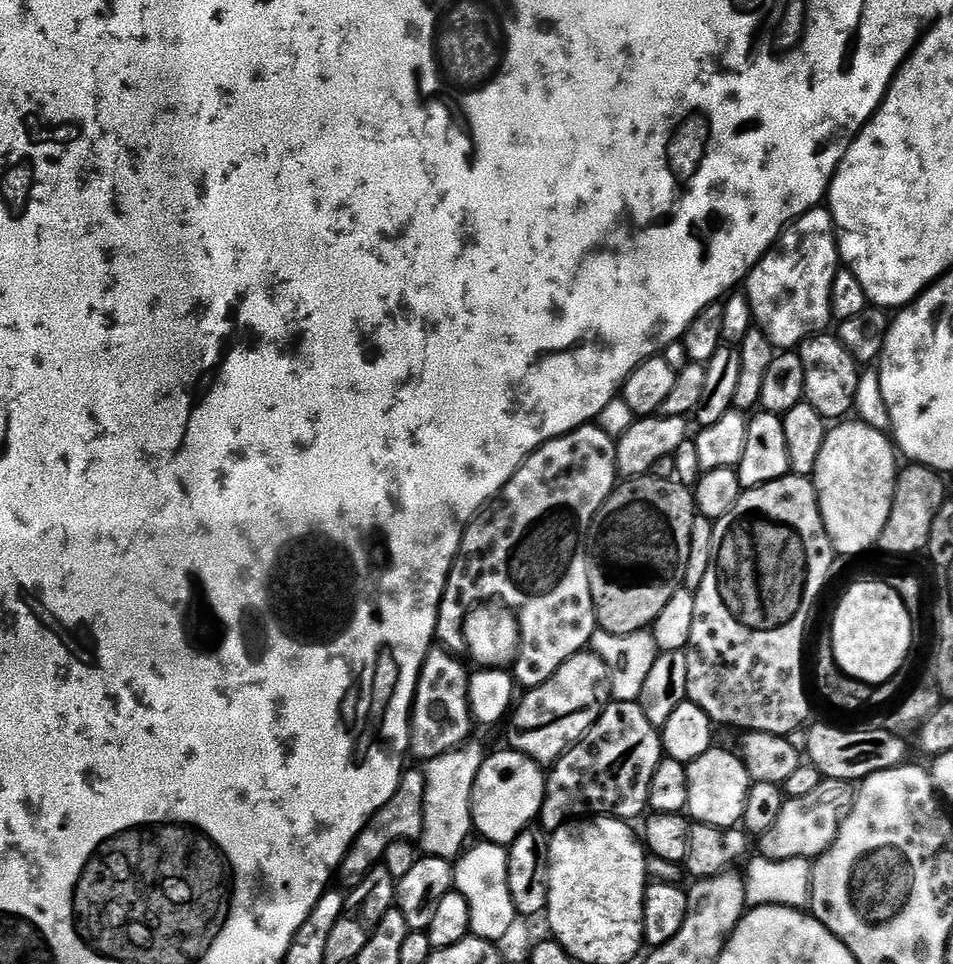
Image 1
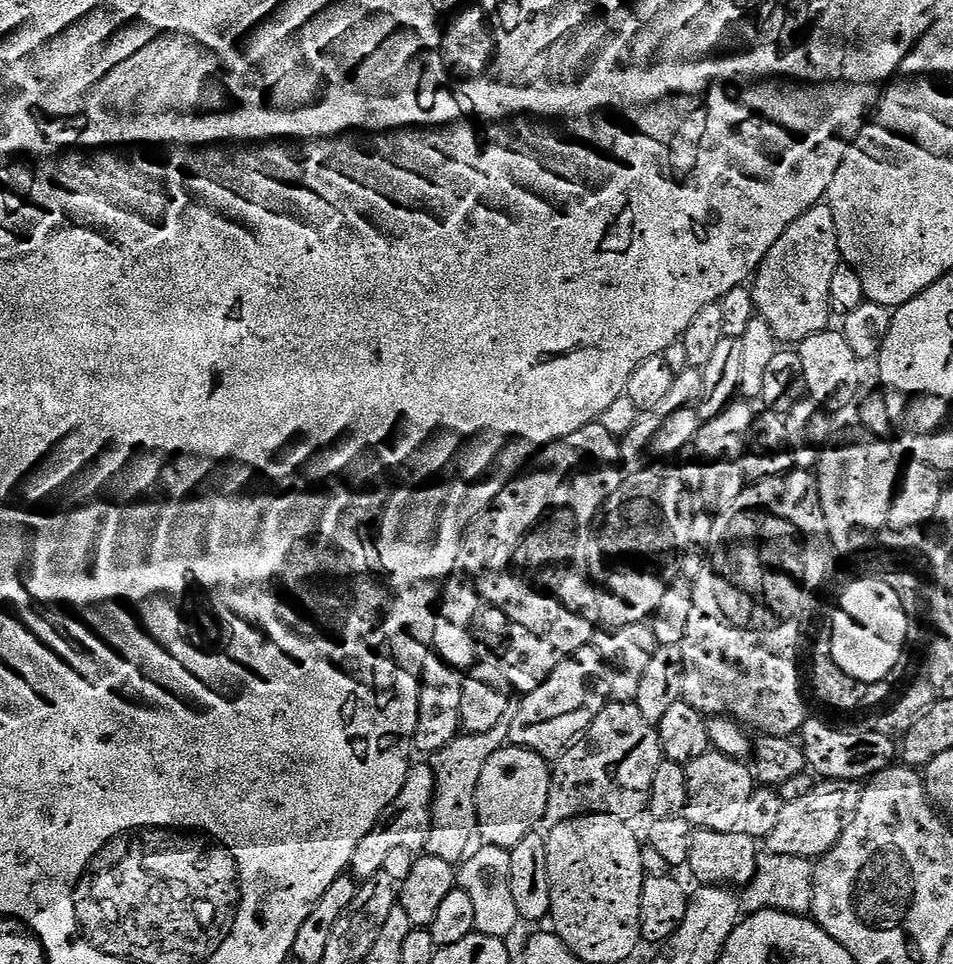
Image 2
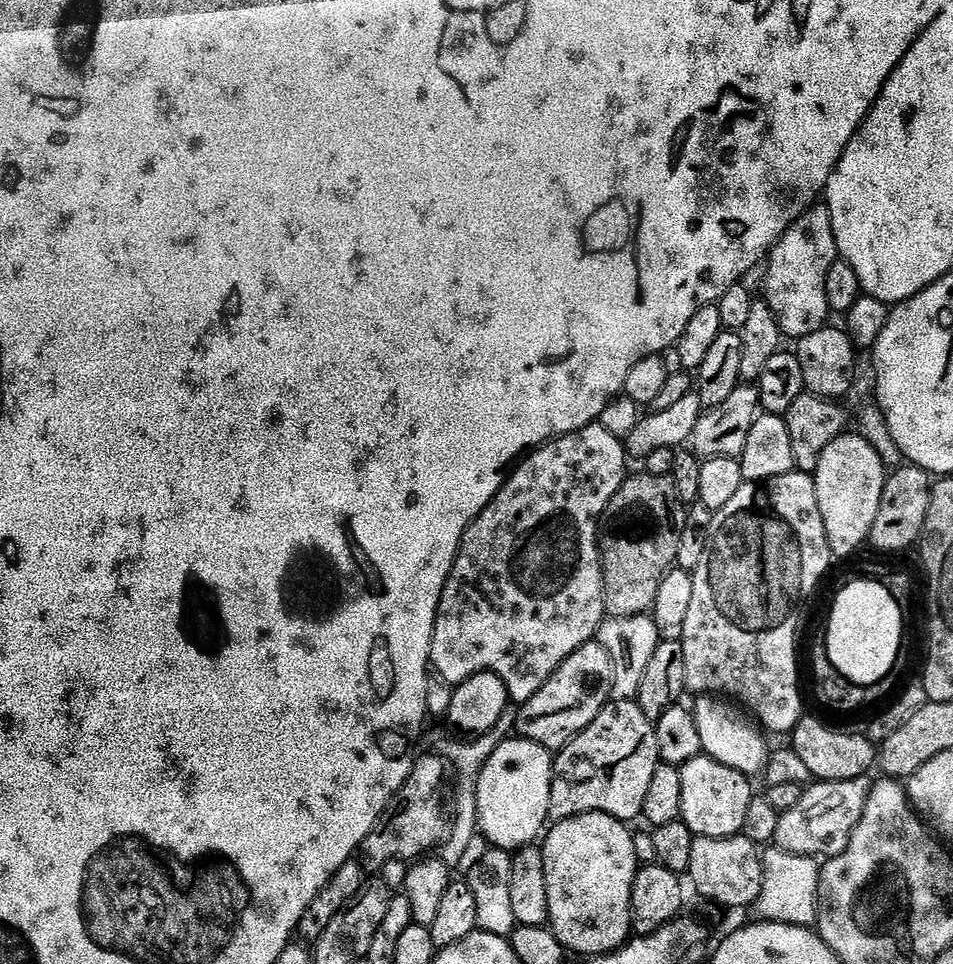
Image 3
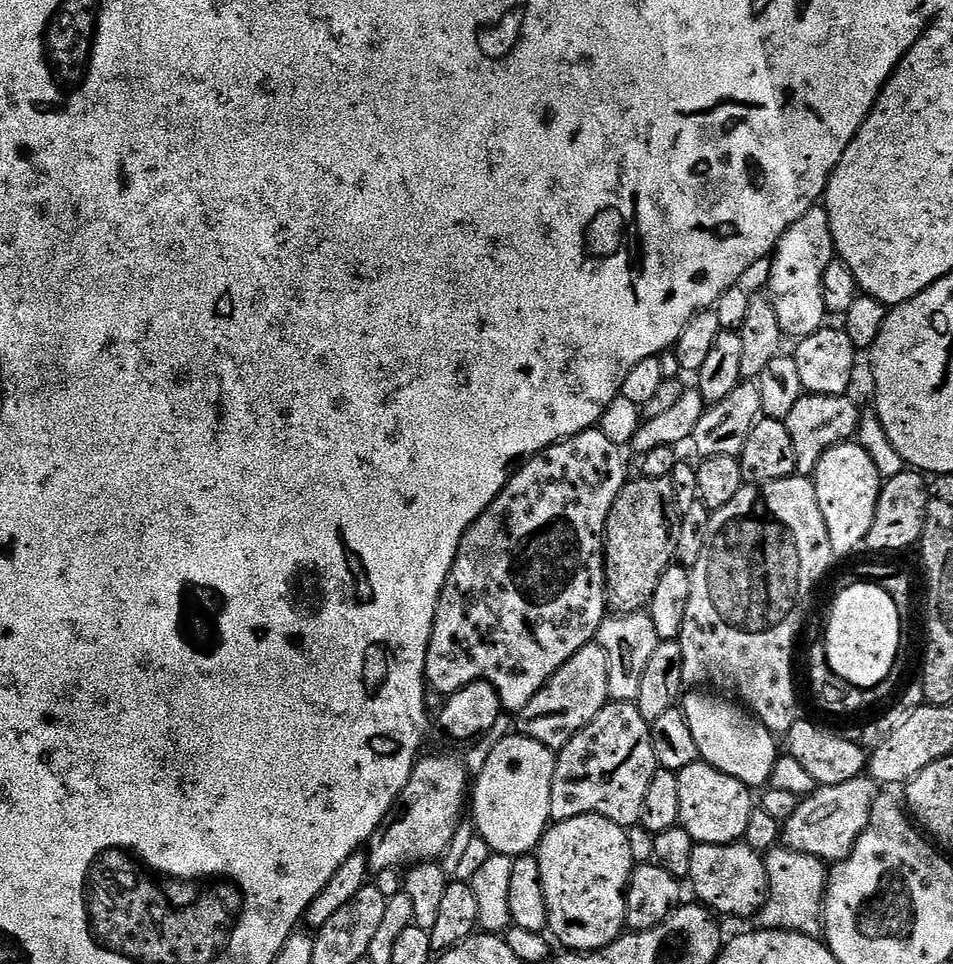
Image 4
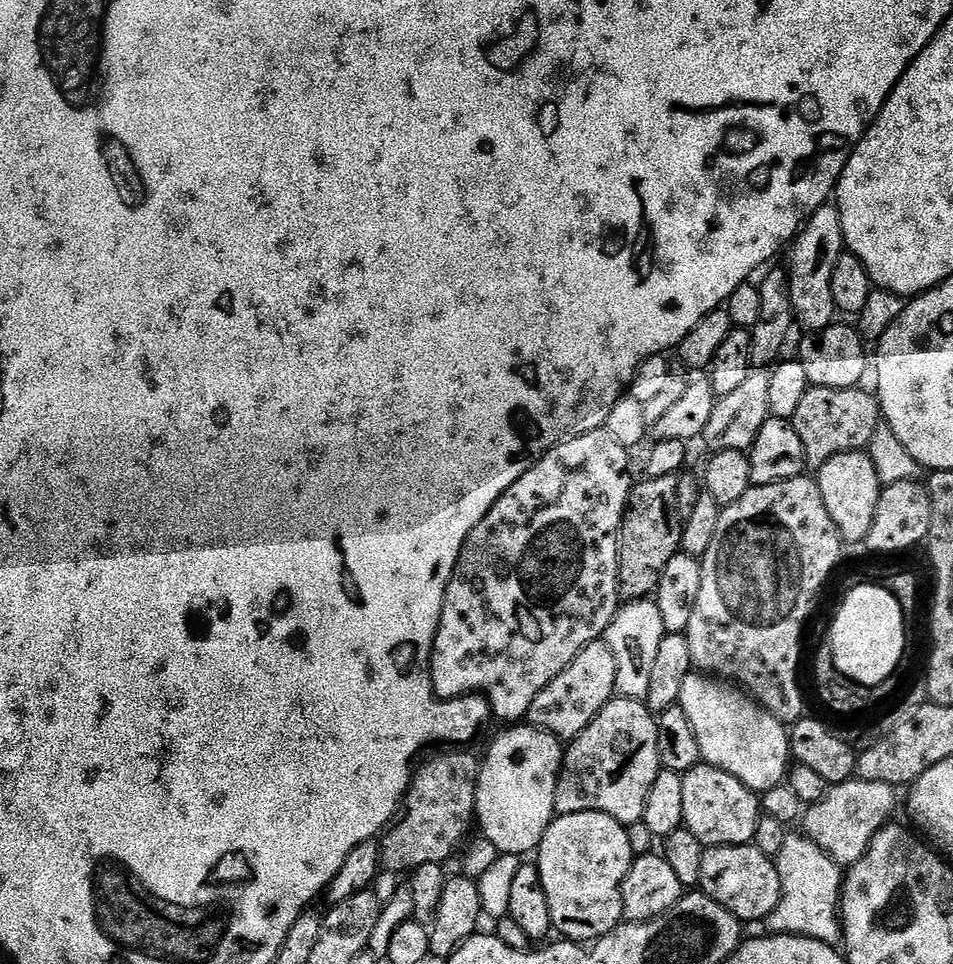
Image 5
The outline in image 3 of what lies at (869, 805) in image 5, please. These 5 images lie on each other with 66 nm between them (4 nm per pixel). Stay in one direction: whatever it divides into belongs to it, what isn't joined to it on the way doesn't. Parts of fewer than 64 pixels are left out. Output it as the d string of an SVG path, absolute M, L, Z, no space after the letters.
M863 775L853 780L825 780L813 783L805 791L802 802L794 806L794 810L780 813L774 839L775 847L790 854L817 858L831 858L842 854L850 846L850 838L872 793L873 781L868 779L867 775Z

